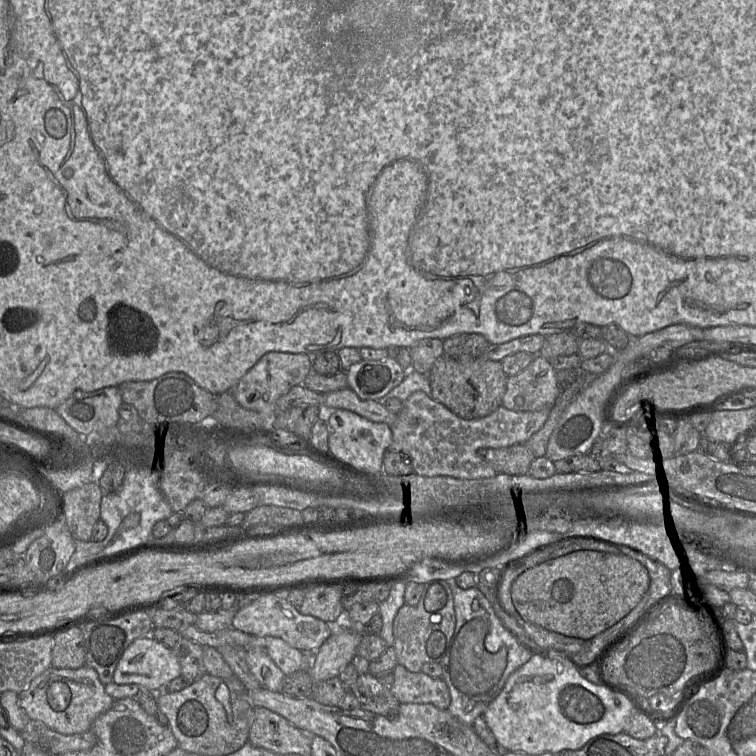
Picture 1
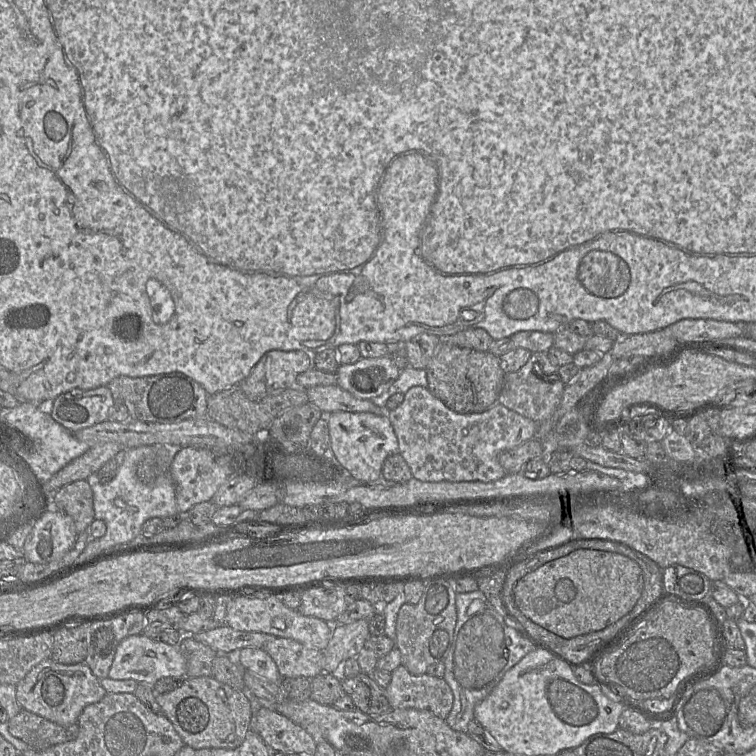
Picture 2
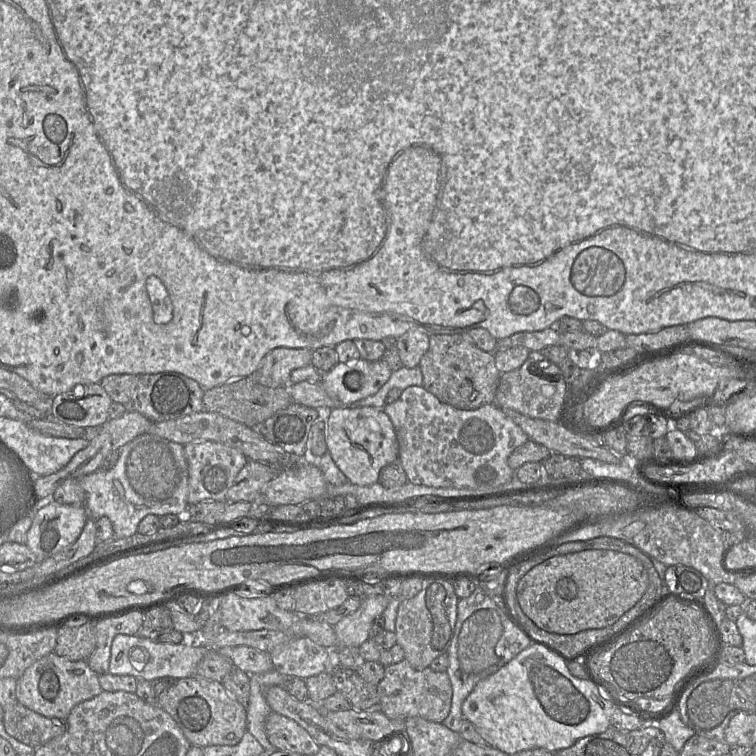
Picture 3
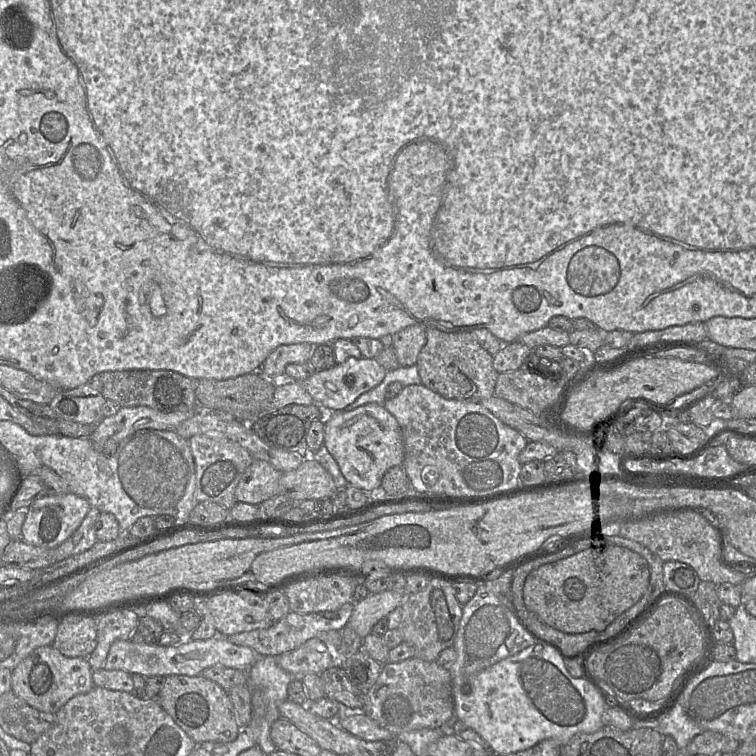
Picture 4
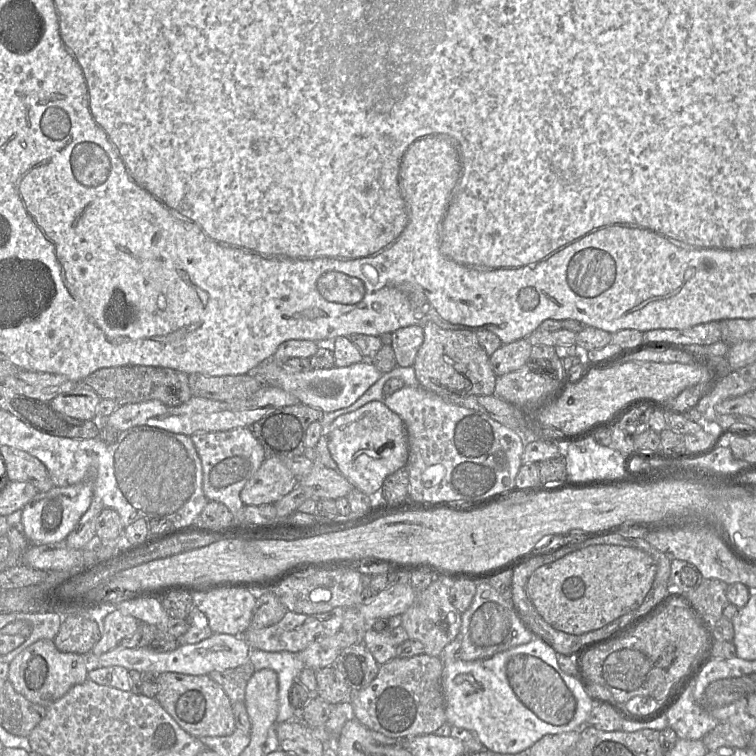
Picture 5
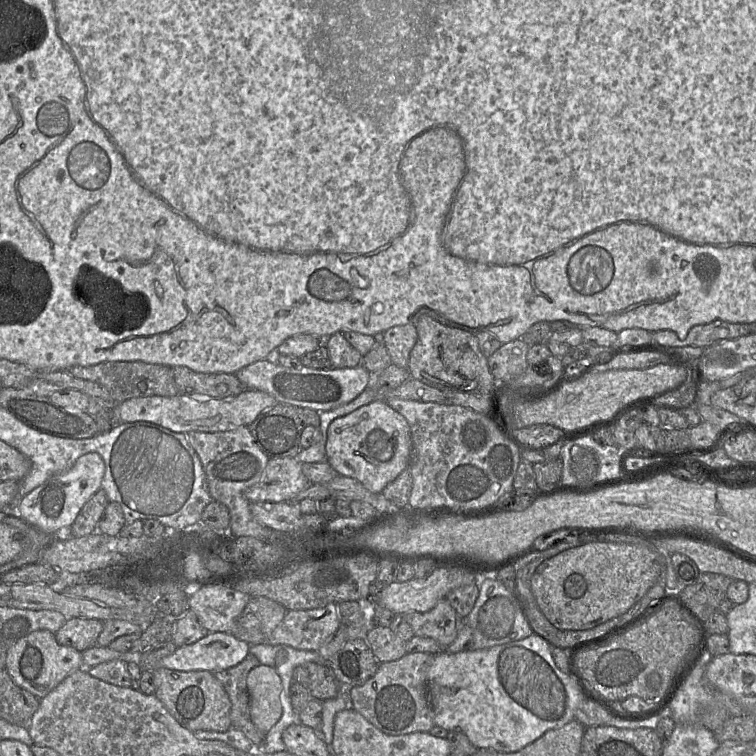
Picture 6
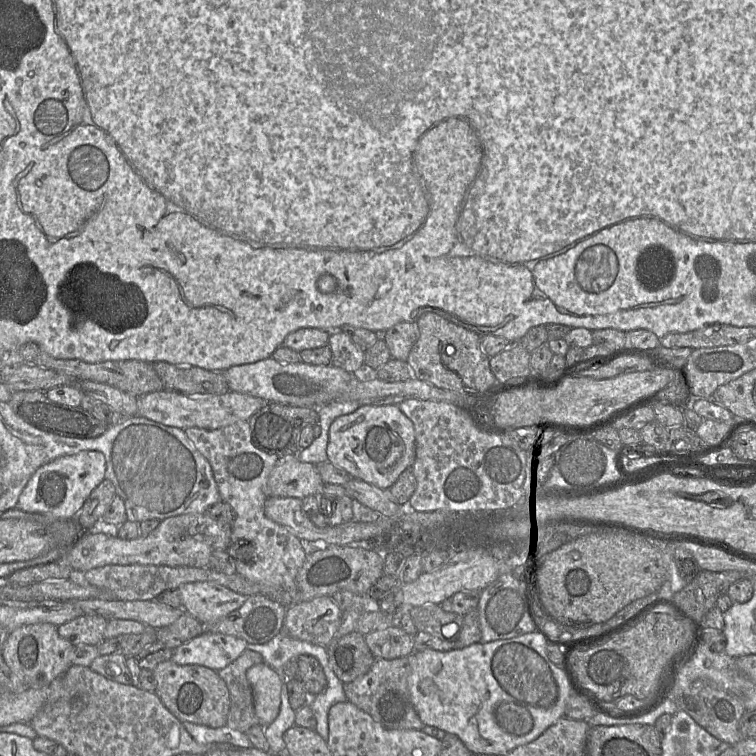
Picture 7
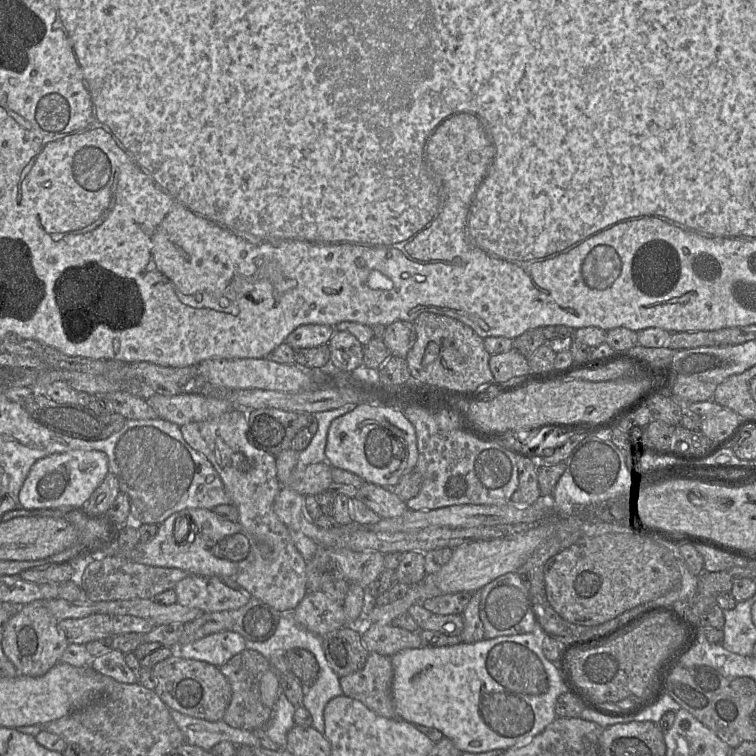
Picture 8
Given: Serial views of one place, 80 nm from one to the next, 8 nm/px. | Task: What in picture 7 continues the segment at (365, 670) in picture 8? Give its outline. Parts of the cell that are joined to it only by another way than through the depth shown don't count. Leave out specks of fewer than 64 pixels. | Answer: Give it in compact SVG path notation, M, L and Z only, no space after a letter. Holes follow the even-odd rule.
M410 656L391 660L375 658L366 674L352 682L344 683L343 688L348 701L368 713L385 728L422 730L425 724L419 718L410 700L409 675Z

